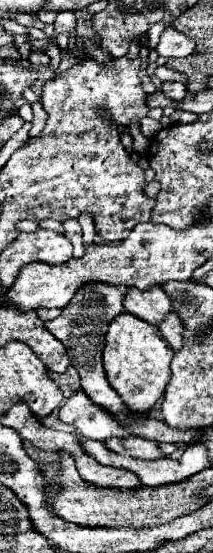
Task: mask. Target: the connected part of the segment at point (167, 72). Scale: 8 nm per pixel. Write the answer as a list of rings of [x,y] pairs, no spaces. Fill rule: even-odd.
[[[156,67],[156,77],[158,77],[158,79],[164,79],[164,81],[170,81],[170,79],[182,79],[184,83],[188,83],[188,79],[186,79],[184,73],[178,73],[178,71],[170,69],[170,67]]]

